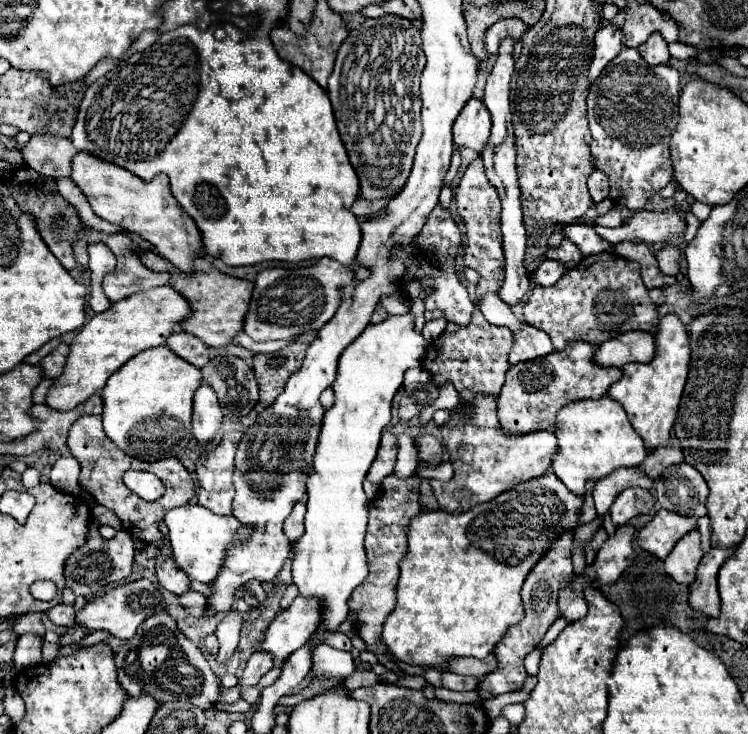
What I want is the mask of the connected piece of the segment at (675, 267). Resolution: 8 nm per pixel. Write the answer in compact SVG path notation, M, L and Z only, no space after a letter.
M664 244L658 252L656 252L660 270L668 276L676 276L680 270L680 250L676 244Z

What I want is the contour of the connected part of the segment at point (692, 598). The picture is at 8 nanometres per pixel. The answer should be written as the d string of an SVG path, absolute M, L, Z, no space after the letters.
M710 548L710 552L702 558L698 566L698 574L694 584L690 586L688 594L688 604L702 612L706 618L716 618L718 616L718 606L720 606L720 596L718 596L718 570L722 562L732 554L732 548Z

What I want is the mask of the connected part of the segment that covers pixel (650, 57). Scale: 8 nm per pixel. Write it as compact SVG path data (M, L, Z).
M652 34L652 38L648 38L648 42L638 48L638 52L650 66L668 64L668 60L670 60L668 44L664 42L664 38L660 38L660 34Z

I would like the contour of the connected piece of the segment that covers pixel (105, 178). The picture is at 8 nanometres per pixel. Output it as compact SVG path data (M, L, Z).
M78 152L72 158L70 178L82 190L98 218L118 224L122 230L140 234L144 240L154 244L160 256L170 260L176 268L188 270L188 266L192 266L192 258L198 258L200 252L204 252L200 246L200 234L196 234L196 224L192 218L188 218L188 214L184 214L184 210L180 210L176 198L170 192L166 174L144 182L112 162L104 162L92 154Z

